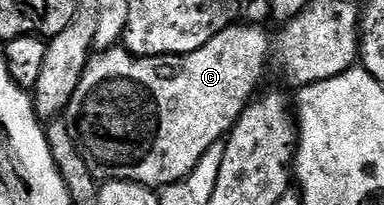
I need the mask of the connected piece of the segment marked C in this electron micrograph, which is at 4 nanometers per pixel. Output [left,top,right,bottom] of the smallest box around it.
[63,25,269,189]

